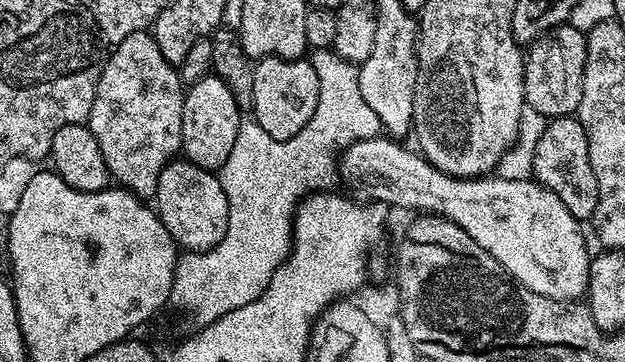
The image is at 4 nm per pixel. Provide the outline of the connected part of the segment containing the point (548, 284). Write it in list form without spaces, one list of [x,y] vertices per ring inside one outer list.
[[[378,136],[351,144],[339,155],[340,179],[374,203],[448,218],[479,248],[491,252],[517,285],[539,292],[539,296],[560,302],[586,297],[591,249],[585,243],[582,223],[567,212],[555,192],[529,178],[456,178],[435,168],[416,149],[408,150],[397,142],[389,136]]]

